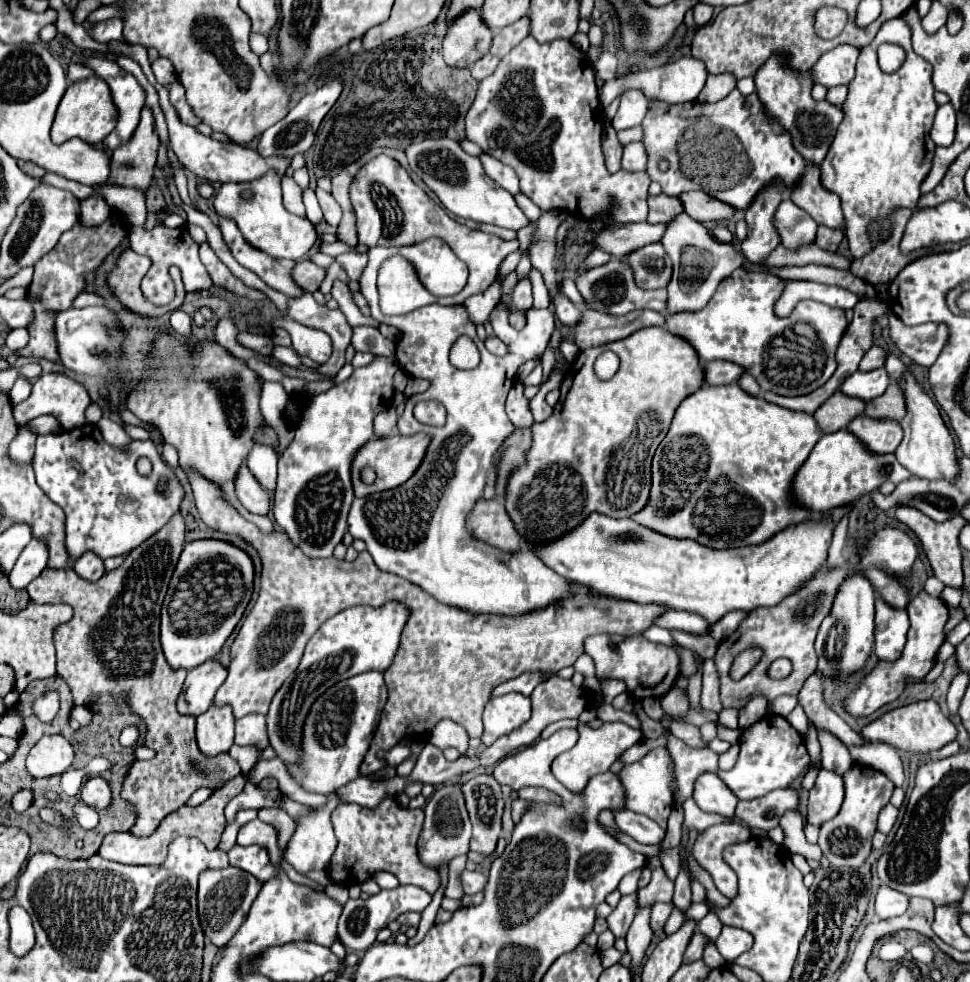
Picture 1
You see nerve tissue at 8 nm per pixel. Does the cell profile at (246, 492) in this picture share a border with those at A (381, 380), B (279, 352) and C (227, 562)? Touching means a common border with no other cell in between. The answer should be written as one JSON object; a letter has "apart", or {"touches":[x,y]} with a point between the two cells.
{"A":{"touches":[271,504]},"B":"apart","C":"apart"}

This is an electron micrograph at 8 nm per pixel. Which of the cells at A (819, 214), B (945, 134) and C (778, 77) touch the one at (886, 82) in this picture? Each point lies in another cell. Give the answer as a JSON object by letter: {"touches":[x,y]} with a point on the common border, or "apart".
{"A":{"touches":[835,194]},"B":{"touches":[931,128]},"C":{"touches":[836,130]}}

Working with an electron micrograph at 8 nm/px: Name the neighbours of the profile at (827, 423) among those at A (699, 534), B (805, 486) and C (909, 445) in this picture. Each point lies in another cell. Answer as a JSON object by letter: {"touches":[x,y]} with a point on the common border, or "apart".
{"A":{"touches":[817,424]},"B":{"touches":[834,432]},"C":"apart"}

